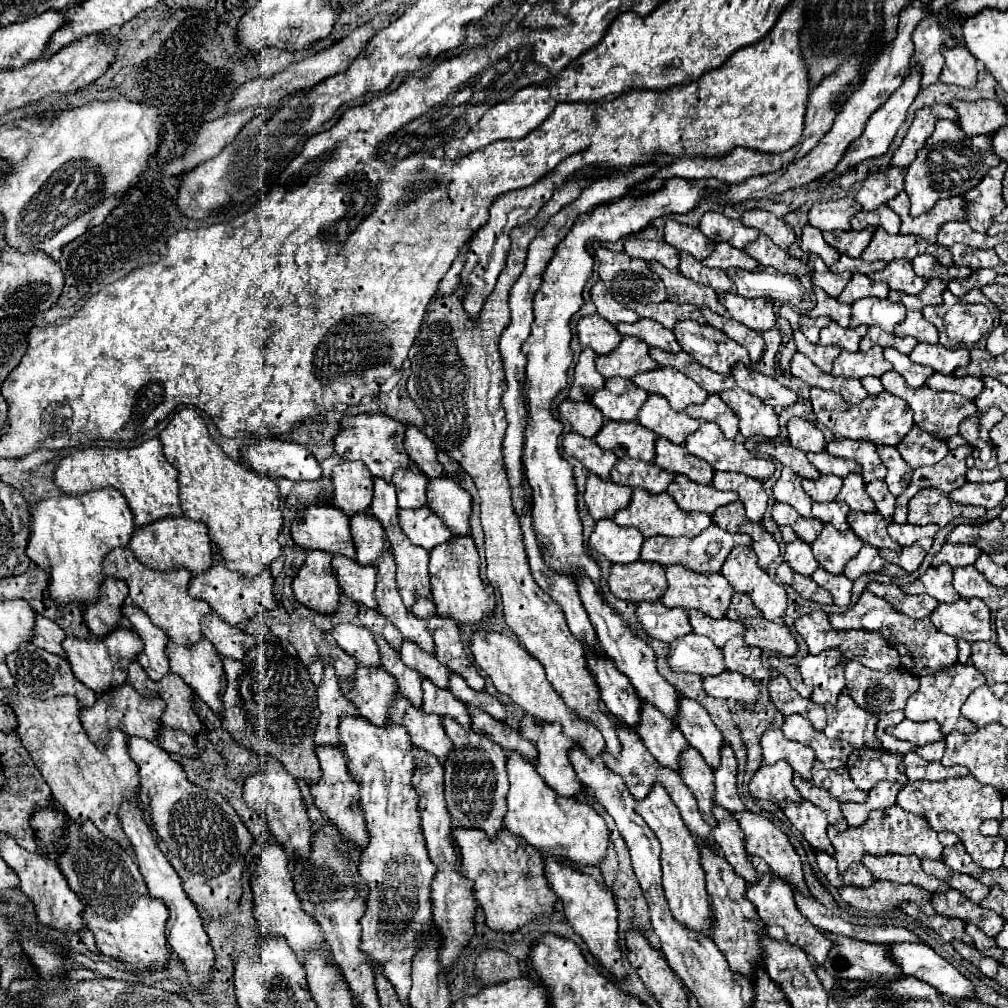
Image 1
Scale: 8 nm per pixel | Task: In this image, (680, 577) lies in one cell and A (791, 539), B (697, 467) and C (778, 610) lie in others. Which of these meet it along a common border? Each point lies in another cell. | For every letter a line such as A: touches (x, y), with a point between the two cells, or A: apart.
A: apart
B: apart
C: touches (728, 582)

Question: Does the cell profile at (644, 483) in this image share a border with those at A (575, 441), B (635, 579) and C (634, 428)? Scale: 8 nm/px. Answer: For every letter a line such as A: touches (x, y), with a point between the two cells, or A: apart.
A: touches (612, 468)
B: apart
C: touches (636, 459)

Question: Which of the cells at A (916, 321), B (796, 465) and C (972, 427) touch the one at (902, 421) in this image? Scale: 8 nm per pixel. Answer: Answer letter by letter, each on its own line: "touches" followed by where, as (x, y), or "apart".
A: apart
B: apart
C: apart

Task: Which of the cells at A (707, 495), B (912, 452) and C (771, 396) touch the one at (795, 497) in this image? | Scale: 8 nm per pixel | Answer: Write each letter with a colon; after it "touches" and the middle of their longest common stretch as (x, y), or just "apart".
A: apart
B: apart
C: apart

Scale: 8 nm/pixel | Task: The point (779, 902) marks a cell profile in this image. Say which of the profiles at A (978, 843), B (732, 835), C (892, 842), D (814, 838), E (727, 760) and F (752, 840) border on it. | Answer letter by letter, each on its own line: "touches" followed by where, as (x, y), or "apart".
A: apart
B: touches (754, 869)
C: apart
D: apart
E: apart
F: touches (771, 869)

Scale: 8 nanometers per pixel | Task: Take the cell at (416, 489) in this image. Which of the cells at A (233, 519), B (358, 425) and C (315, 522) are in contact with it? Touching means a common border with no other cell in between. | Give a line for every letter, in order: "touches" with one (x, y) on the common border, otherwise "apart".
A: apart
B: touches (395, 469)
C: apart

